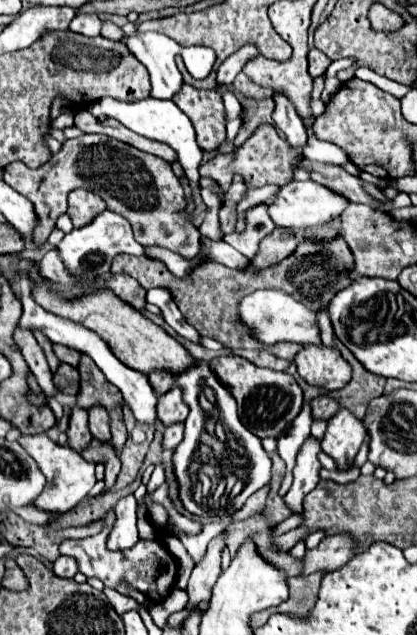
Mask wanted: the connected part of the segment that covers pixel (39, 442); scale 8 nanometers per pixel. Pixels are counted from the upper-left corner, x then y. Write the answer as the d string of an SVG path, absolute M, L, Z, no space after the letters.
M46 433L40 435L22 435L18 439L18 443L26 449L26 453L36 461L36 465L40 467L40 471L46 477L46 487L44 491L32 501L34 507L54 515L54 519L66 515L68 511L72 511L88 493L90 489L96 485L96 477L94 477L94 463L88 463L82 459L82 455L78 455L76 451L72 451L68 445L60 447L56 443L52 443Z

